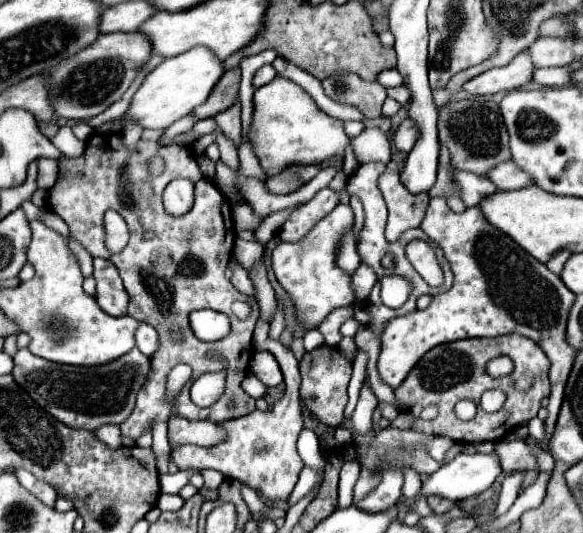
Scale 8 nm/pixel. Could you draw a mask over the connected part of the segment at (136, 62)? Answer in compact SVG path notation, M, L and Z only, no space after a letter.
M113 32L103 34L95 44L83 52L63 60L63 64L51 70L51 100L57 118L65 120L89 120L117 102L129 88L137 70L151 58L153 44L143 32Z

